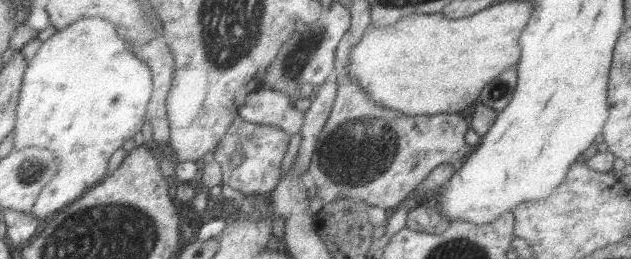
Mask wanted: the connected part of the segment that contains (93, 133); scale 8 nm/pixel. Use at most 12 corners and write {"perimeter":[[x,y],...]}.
{"perimeter":[[82,19],[30,61],[16,149],[60,175],[50,219],[148,123],[152,69],[114,23]]}

